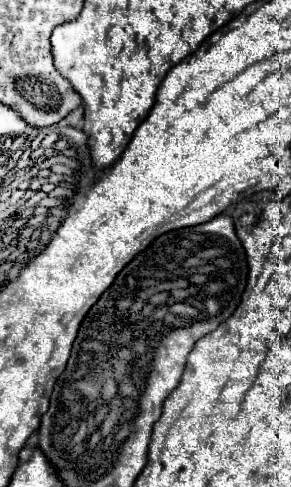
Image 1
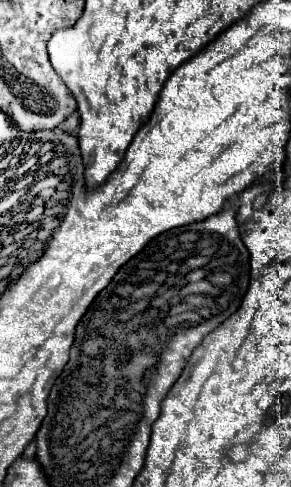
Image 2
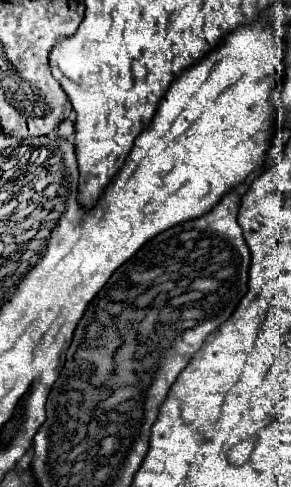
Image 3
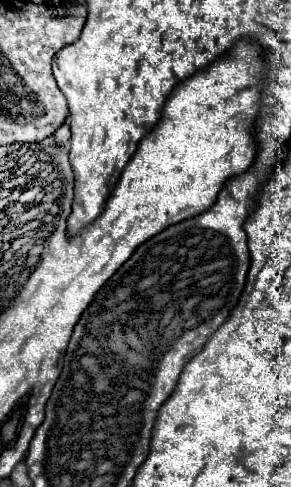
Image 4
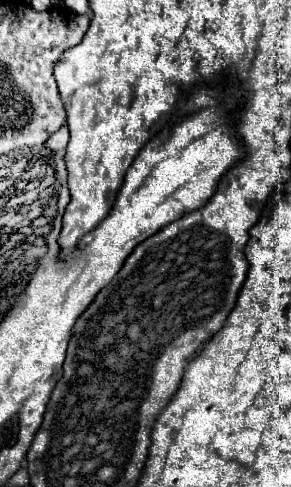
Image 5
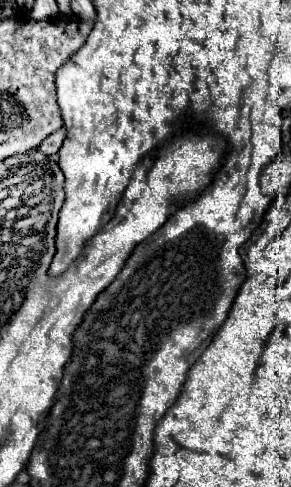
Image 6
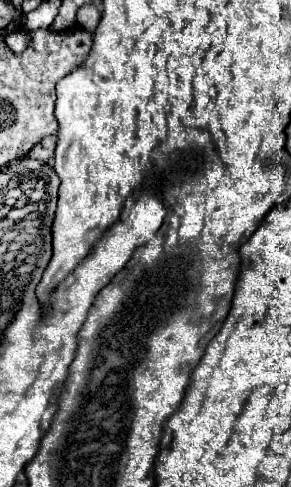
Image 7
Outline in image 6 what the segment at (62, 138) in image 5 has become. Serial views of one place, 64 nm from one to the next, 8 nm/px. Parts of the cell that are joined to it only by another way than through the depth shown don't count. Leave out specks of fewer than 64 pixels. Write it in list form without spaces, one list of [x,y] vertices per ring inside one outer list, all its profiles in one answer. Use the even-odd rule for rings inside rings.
[[[60,128],[60,130],[54,132],[54,134],[50,134],[36,150],[38,150],[38,152],[44,152],[44,156],[54,156],[54,154],[60,150],[62,140],[64,140],[64,128]]]

